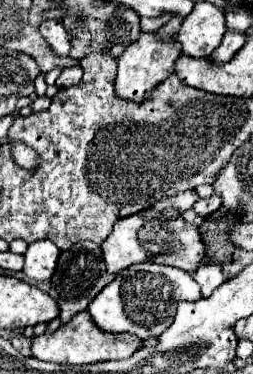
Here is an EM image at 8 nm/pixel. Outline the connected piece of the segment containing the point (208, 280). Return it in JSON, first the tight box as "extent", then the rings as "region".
{"extent":[192,263,226,297],"region":[[[202,263],[200,269],[196,269],[196,271],[192,273],[192,277],[194,277],[194,281],[202,287],[202,297],[210,297],[210,293],[212,293],[220,283],[226,281],[226,277],[224,277],[222,271],[220,271],[220,265],[216,265],[216,263]]]}

